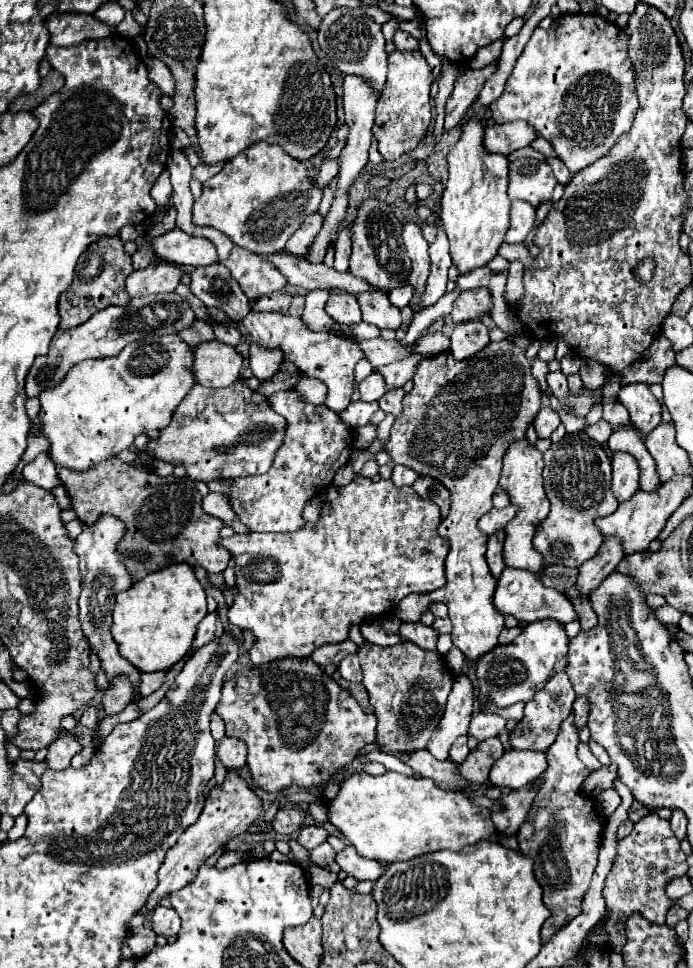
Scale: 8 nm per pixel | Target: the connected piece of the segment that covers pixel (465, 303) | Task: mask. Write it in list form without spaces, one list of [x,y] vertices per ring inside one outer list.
[[[479,287],[479,289],[461,293],[461,297],[453,303],[451,319],[453,323],[465,323],[465,321],[473,321],[473,319],[491,315],[491,309],[493,309],[491,291],[487,287]]]

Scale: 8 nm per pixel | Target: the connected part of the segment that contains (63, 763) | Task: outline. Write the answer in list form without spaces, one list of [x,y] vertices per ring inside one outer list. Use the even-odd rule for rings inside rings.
[[[63,731],[61,737],[59,737],[55,743],[49,745],[45,761],[47,761],[49,769],[53,769],[53,771],[63,771],[63,769],[67,769],[67,767],[71,765],[71,759],[73,759],[79,751],[81,751],[81,745],[79,745],[79,741],[75,739],[75,735],[69,733],[69,731]]]

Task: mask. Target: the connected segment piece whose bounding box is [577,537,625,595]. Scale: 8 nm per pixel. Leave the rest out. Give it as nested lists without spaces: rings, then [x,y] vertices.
[[[603,537],[603,545],[601,545],[599,553],[579,567],[577,587],[585,595],[589,595],[591,589],[595,589],[609,573],[615,571],[617,563],[623,557],[625,557],[625,551],[621,549],[621,539],[617,539],[617,537]]]

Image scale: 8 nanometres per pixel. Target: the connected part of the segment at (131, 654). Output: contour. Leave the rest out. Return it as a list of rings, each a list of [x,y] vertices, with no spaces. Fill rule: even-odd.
[[[185,563],[169,565],[165,569],[159,569],[155,573],[149,573],[145,579],[135,581],[127,591],[117,595],[117,607],[113,609],[113,625],[111,635],[115,643],[119,645],[121,657],[131,661],[131,665],[139,671],[167,671],[171,669],[181,657],[187,655],[191,649],[195,631],[199,621],[207,615],[207,601],[205,601],[205,589],[197,581],[193,567]]]

